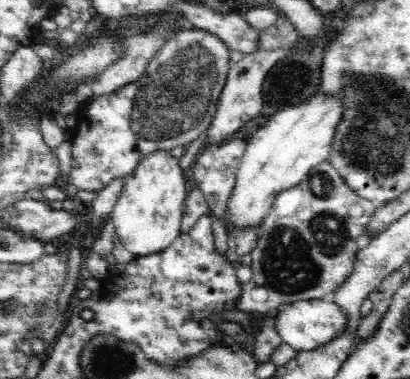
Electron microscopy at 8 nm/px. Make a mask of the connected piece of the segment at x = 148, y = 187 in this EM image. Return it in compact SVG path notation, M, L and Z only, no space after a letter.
M157 151L147 155L138 167L132 172L131 176L125 177L125 186L113 204L112 211L109 214L113 221L115 234L127 253L135 258L151 256L151 254L161 254L166 250L175 239L180 235L179 223L181 216L184 215L185 203L185 176L183 171L177 165L177 159L171 157L168 151Z

